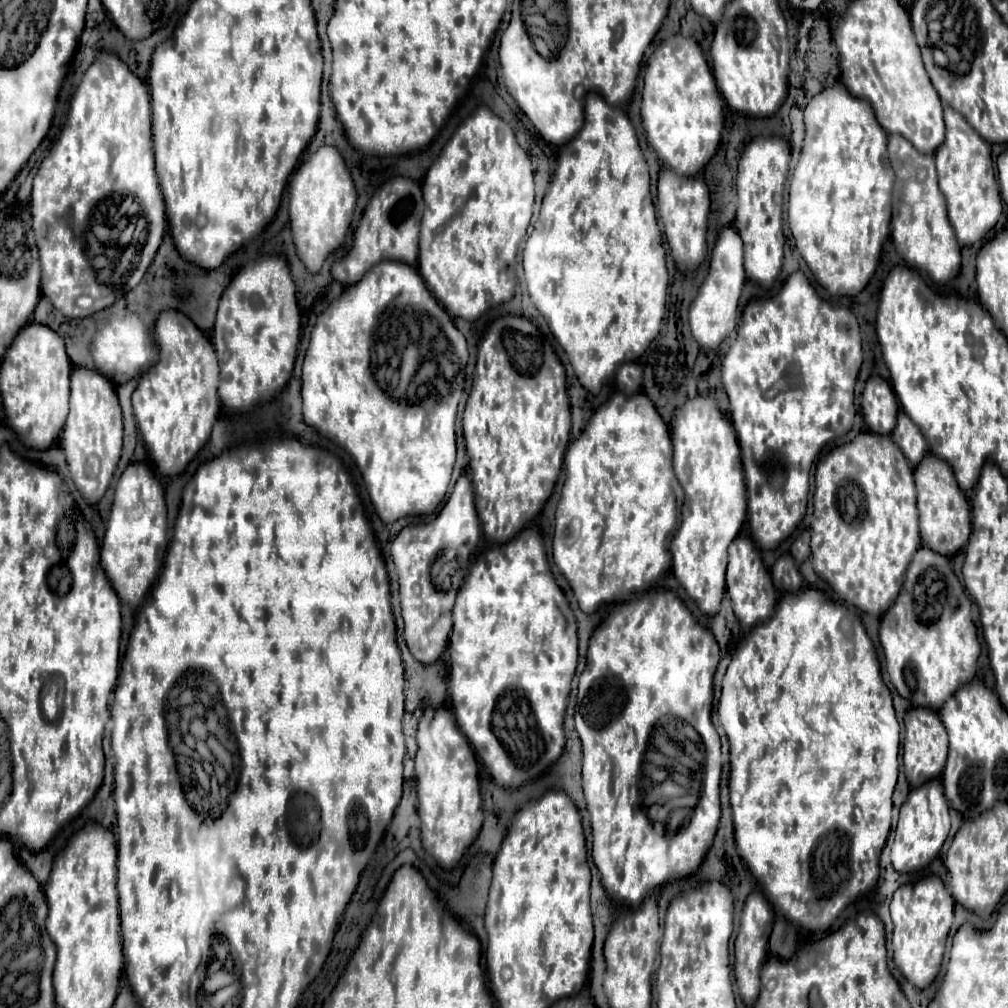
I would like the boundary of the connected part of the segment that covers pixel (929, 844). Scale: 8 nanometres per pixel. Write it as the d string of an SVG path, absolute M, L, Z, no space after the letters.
M933 779L917 789L913 789L901 807L897 831L895 831L895 843L891 847L891 863L893 863L895 871L915 873L915 871L925 869L939 855L939 851L949 835L949 829L951 829L949 805L945 801L941 783L937 779Z

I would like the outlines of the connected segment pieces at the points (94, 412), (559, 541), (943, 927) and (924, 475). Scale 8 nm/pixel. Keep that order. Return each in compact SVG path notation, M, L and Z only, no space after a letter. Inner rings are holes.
M73 369L71 375L71 409L61 433L59 445L65 451L67 465L75 487L89 505L97 505L105 495L117 469L123 447L123 417L113 383L95 371Z
M623 393L613 395L605 405L601 405L593 413L593 417L589 419L589 425L581 433L581 437L569 445L569 449L565 453L567 479L565 479L563 493L561 493L561 499L559 499L559 505L557 505L557 523L555 523L555 539L553 539L553 561L559 567L559 571L563 573L563 577L567 579L567 583L571 585L571 589L573 589L573 593L577 597L577 603L579 603L583 613L591 615L591 613L595 613L605 603L623 603L633 593L641 593L641 591L647 591L649 587L653 587L671 569L669 545L671 545L671 537L675 535L675 529L677 529L677 515L679 515L679 507L681 507L681 497L677 493L673 493L673 491L681 491L681 485L677 485L677 479L673 477L671 457L673 457L673 449L671 449L669 429L663 423L663 419L657 413L657 409L651 403L651 399L647 395L643 395L643 393L635 393L633 397L627 397Z
M935 875L923 877L917 883L907 883L893 893L891 899L893 961L895 967L905 975L905 979L919 991L929 987L941 971L947 935L953 923L953 905L955 901L951 893Z
M929 455L915 469L915 485L917 485L919 531L923 545L945 557L957 555L967 545L971 533L971 509L967 495L959 489L953 477L953 471L949 469L949 465L945 465L945 461L941 461L935 455Z

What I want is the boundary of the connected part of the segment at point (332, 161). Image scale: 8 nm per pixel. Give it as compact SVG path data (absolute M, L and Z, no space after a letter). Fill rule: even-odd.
M323 145L309 157L289 179L289 227L299 259L305 269L317 275L325 259L345 245L345 237L353 219L357 193L345 161L337 149Z

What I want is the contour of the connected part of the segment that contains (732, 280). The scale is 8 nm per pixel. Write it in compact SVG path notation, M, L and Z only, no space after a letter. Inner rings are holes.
M731 225L731 227L725 227L721 231L717 245L713 249L713 255L711 255L709 273L707 273L703 285L699 287L699 293L697 293L697 297L689 309L691 333L701 347L717 349L723 343L723 339L727 339L735 331L735 327L739 323L737 303L741 297L743 283L745 283L745 269L743 269L741 237L737 237L737 231Z

